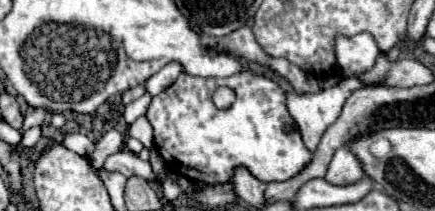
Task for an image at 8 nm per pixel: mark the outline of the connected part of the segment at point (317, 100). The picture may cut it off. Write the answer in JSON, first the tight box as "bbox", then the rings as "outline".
{"bbox":[287,78,373,150],"outline":[[[345,78],[337,86],[321,90],[319,94],[287,94],[287,108],[297,122],[303,142],[309,150],[317,150],[325,130],[339,118],[345,98],[363,86],[373,86],[361,78]]]}

